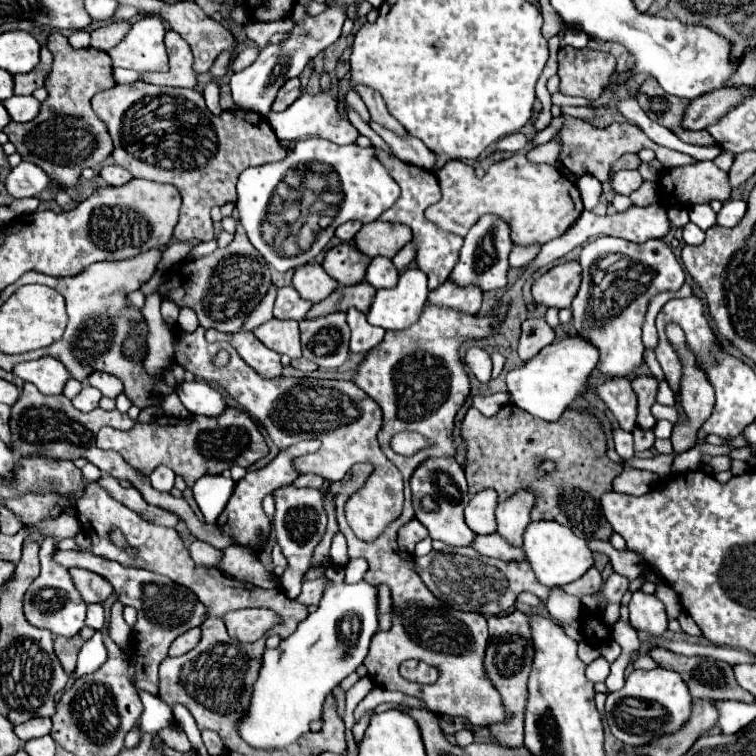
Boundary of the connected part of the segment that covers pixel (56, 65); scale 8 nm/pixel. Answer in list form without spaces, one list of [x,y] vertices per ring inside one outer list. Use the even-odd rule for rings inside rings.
[[[53,31],[47,37],[47,49],[53,53],[53,67],[45,81],[49,97],[41,103],[41,111],[33,121],[11,121],[3,133],[7,133],[9,141],[17,147],[17,153],[25,161],[39,165],[51,181],[59,185],[77,185],[81,171],[85,167],[101,165],[113,149],[105,123],[91,109],[91,97],[115,85],[111,59],[105,51],[93,47],[73,49],[67,37],[59,31]]]

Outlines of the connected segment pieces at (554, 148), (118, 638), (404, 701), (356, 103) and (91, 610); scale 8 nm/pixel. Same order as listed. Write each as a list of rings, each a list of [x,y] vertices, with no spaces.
[[[553,138],[546,144],[539,145],[529,151],[527,153],[527,158],[533,163],[546,163],[563,169],[565,166],[561,165],[561,160],[559,158],[560,150],[561,144],[559,140]]]
[[[115,601],[113,607],[111,607],[111,617],[109,617],[107,633],[109,633],[109,637],[115,643],[119,643],[119,649],[127,649],[129,647],[127,643],[131,641],[131,627],[125,623],[121,613],[123,613],[123,605],[119,601]]]
[[[375,687],[355,709],[353,717],[355,721],[359,721],[363,717],[363,713],[367,713],[369,709],[375,709],[377,705],[381,703],[401,703],[401,705],[407,705],[407,707],[417,707],[417,709],[429,709],[425,705],[423,699],[417,699],[417,697],[409,697],[405,693],[397,693],[397,691],[385,691],[381,687]]]
[[[347,91],[347,95],[345,95],[345,103],[339,105],[339,111],[341,111],[343,115],[347,115],[347,107],[351,107],[353,111],[357,111],[365,123],[371,121],[369,111],[367,111],[367,107],[365,107],[365,103],[361,101],[361,97],[359,97],[357,91]]]
[[[95,603],[95,605],[89,605],[87,607],[85,625],[87,627],[93,627],[93,629],[101,629],[103,627],[103,623],[105,623],[105,615],[103,615],[103,607],[99,605],[99,603]]]

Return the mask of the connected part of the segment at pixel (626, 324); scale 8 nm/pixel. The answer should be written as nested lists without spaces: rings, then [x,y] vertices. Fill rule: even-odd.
[[[599,237],[583,247],[577,263],[583,273],[581,287],[571,303],[575,333],[599,349],[597,369],[603,375],[629,377],[643,363],[641,327],[651,299],[663,291],[679,291],[685,271],[665,239],[635,245],[617,237]]]

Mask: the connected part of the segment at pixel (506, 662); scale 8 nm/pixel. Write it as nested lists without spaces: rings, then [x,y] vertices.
[[[515,609],[509,615],[501,615],[501,617],[489,617],[489,647],[487,647],[487,661],[489,655],[493,655],[495,661],[495,675],[493,675],[493,683],[495,689],[501,693],[503,699],[503,709],[507,713],[507,717],[503,719],[503,723],[495,723],[489,725],[487,729],[491,729],[491,741],[501,743],[503,747],[521,747],[523,745],[523,713],[527,707],[527,677],[529,677],[529,669],[531,669],[531,661],[533,661],[533,645],[531,645],[531,621],[527,621],[527,613]]]

